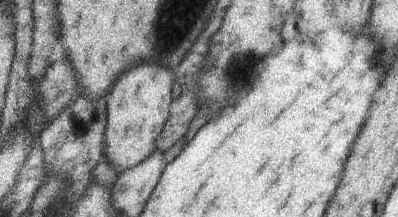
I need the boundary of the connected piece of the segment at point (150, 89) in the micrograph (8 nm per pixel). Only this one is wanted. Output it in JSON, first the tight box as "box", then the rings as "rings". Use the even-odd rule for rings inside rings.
{"box":[105,63,177,175],"rings":[[[153,63],[126,70],[118,77],[107,95],[108,124],[106,127],[105,160],[117,175],[140,166],[152,157],[162,142],[162,133],[171,115],[174,102],[171,85],[177,79],[175,71],[157,67]]]}

